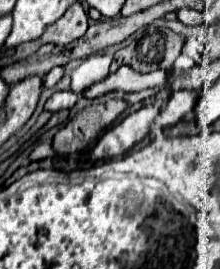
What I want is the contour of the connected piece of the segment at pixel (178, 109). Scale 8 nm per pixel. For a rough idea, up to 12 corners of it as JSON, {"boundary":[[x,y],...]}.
{"boundary":[[174,91],[156,127],[170,127],[194,111],[200,93]]}

